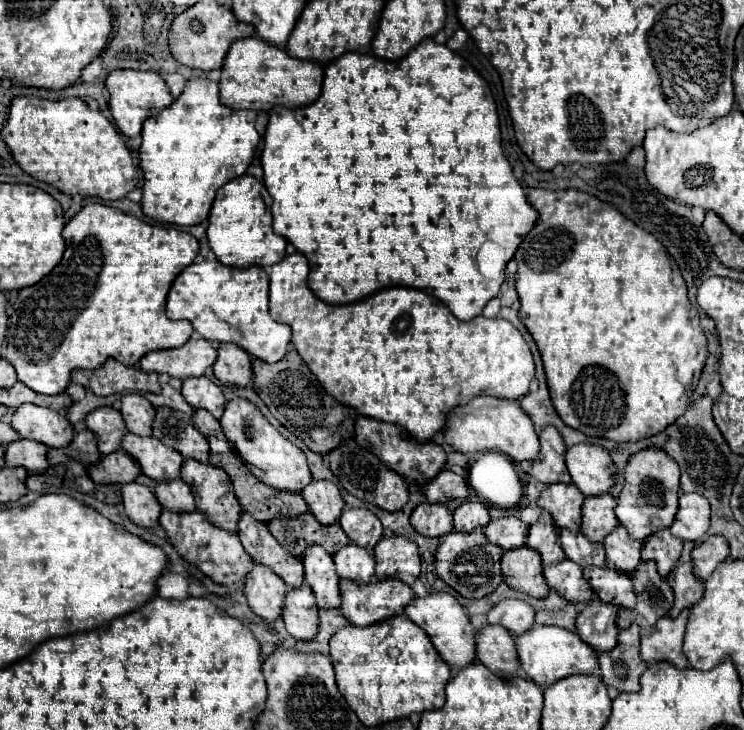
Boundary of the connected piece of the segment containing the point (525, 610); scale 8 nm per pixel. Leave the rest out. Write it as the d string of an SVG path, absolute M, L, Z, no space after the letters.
M501 600L487 614L487 624L499 624L515 636L527 632L533 626L533 620L533 608L521 600Z

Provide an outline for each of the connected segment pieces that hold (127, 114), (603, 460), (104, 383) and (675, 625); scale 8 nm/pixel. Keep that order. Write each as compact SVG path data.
M115 70L107 76L105 88L109 90L109 110L111 116L121 130L121 134L135 138L141 134L143 122L151 116L155 110L155 116L171 106L173 96L169 94L169 88L165 86L165 80L157 72L141 72L141 70Z
M577 444L565 456L573 484L585 496L603 496L615 486L617 468L603 446Z
M109 358L99 370L75 370L73 382L85 386L97 396L121 394L125 390L133 392L153 392L159 394L159 376L141 372L137 366L123 366L117 360Z
M689 610L681 612L677 618L663 616L651 636L641 638L641 660L645 662L669 662L675 668L687 668L687 660L681 652L685 624Z

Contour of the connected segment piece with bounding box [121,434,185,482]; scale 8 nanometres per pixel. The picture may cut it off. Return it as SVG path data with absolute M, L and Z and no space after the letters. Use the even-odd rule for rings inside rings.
M125 434L121 448L123 448L123 452L131 454L139 462L139 466L147 478L151 478L155 482L179 478L185 458L177 450L161 444L161 440Z

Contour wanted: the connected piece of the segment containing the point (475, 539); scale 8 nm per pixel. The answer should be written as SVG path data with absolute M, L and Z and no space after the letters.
M475 528L469 534L451 532L451 534L443 536L443 540L437 548L435 570L437 570L437 576L447 586L451 586L455 592L459 592L463 598L477 600L477 598L485 598L491 592L495 592L495 588L503 582L501 568L499 568L501 556L503 556L503 550L495 544L489 544L481 528Z

